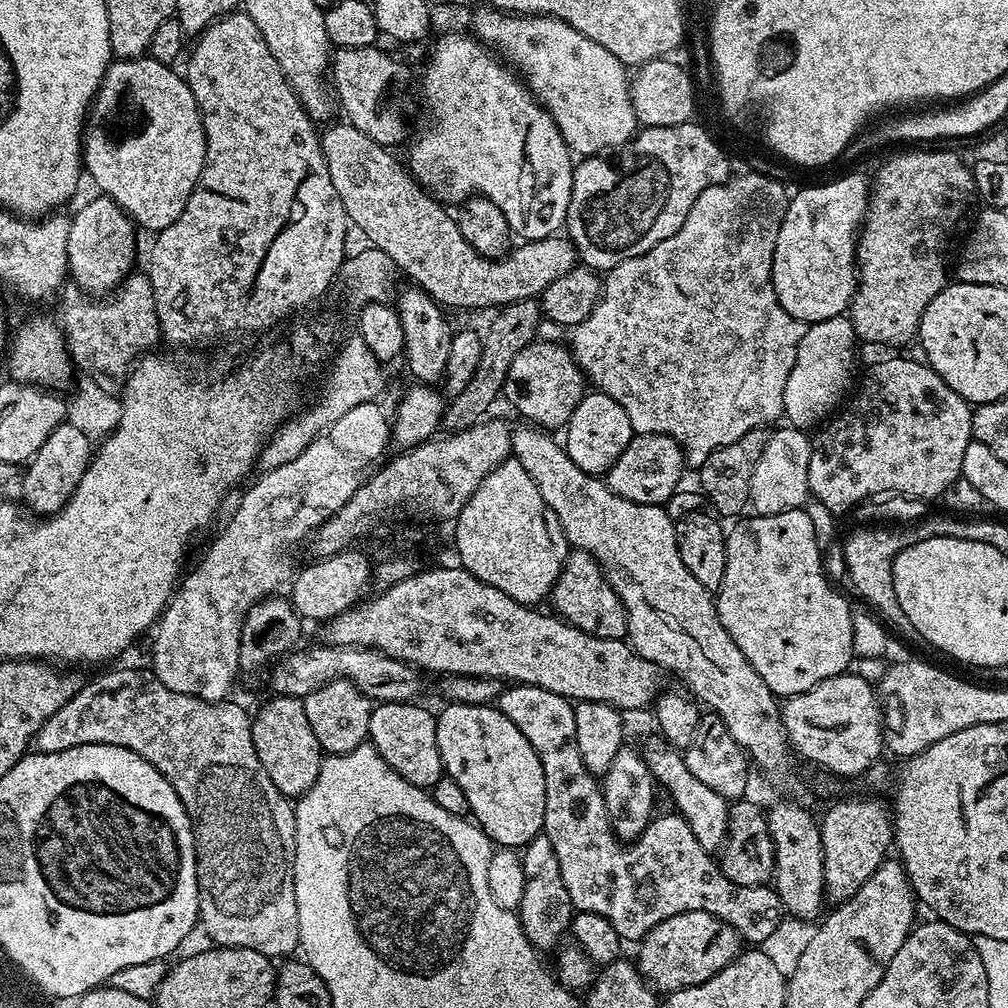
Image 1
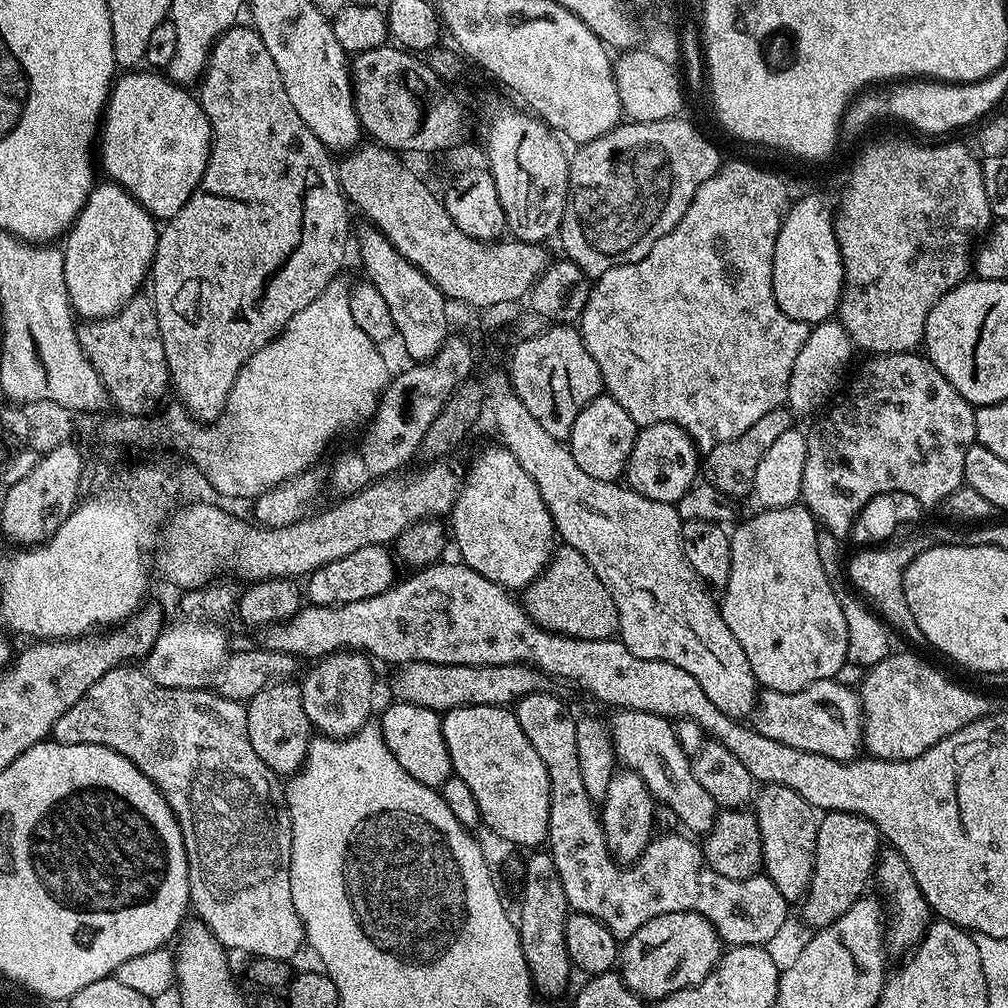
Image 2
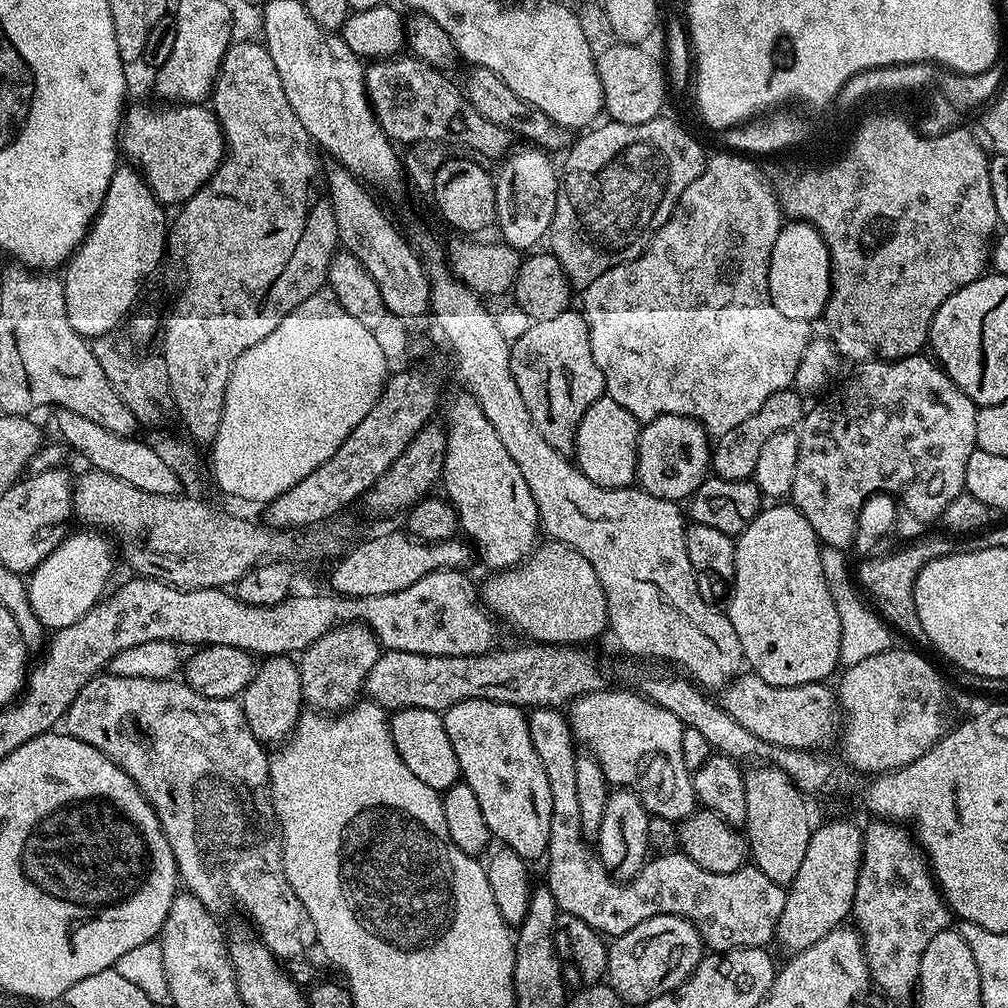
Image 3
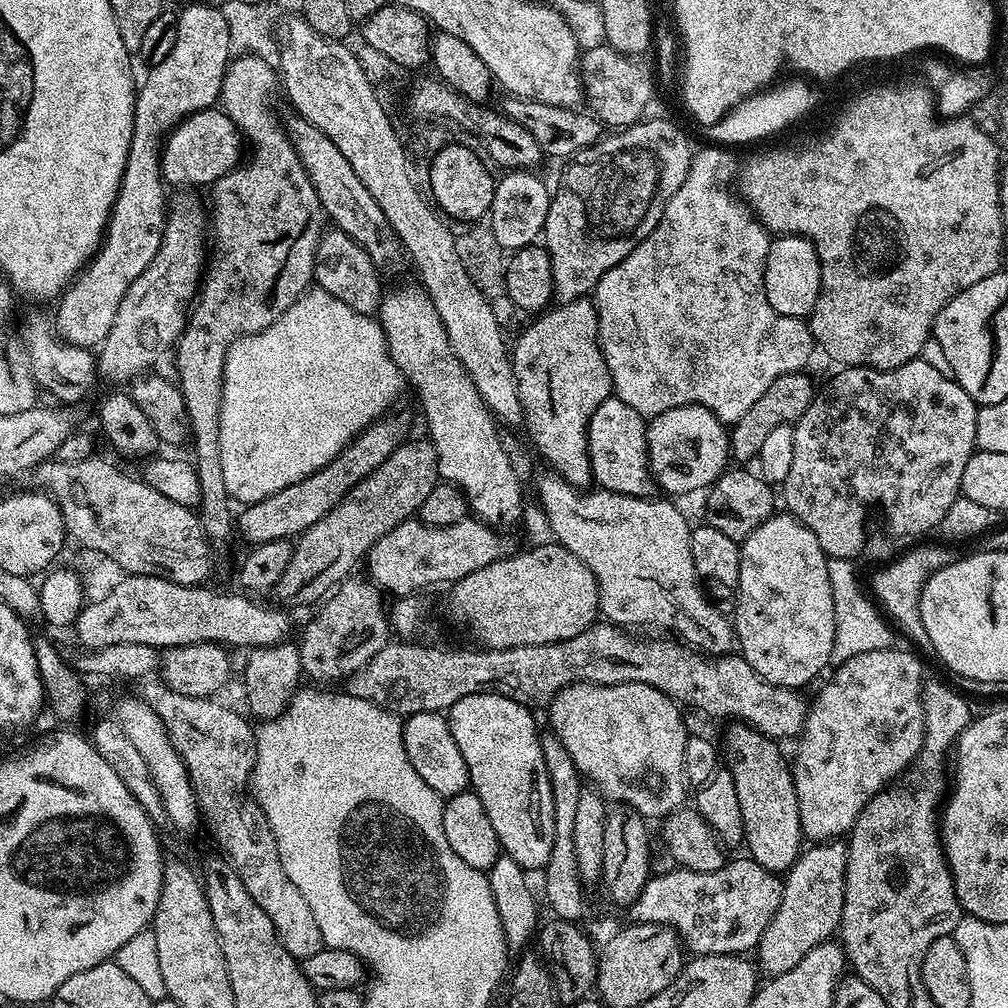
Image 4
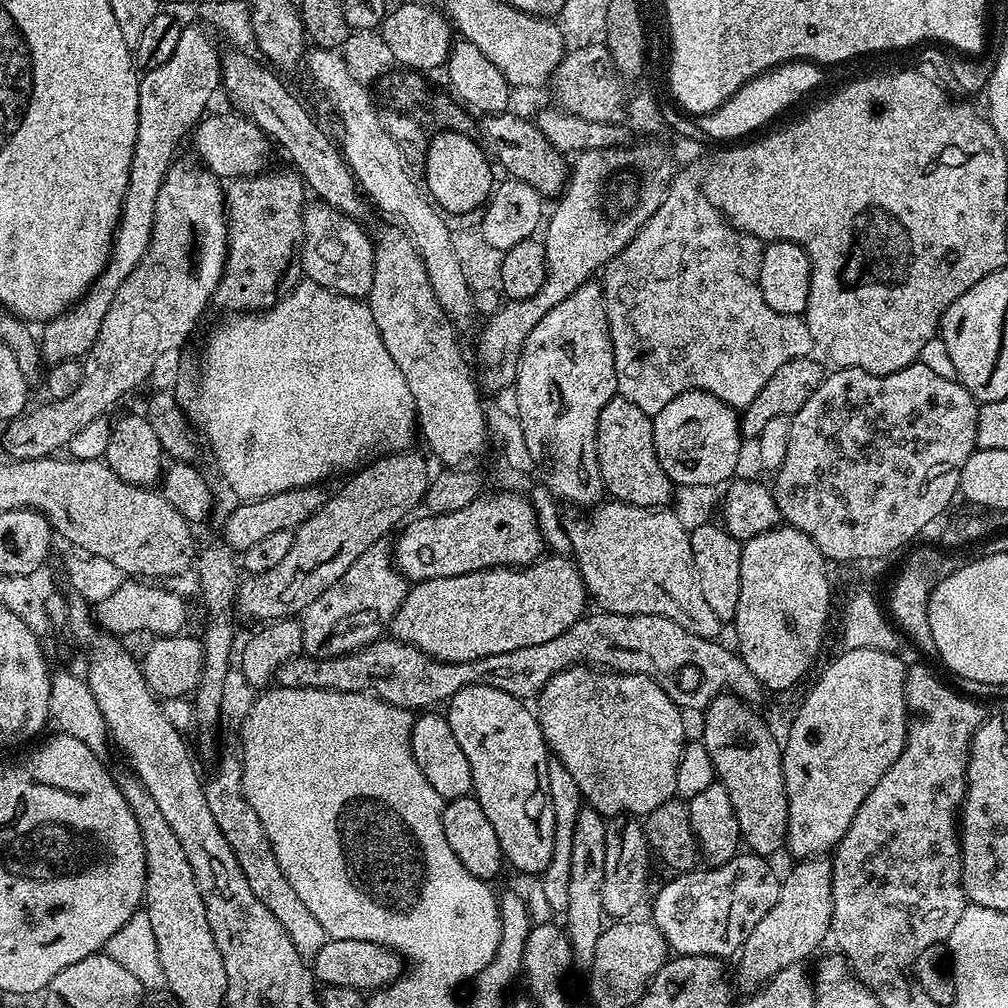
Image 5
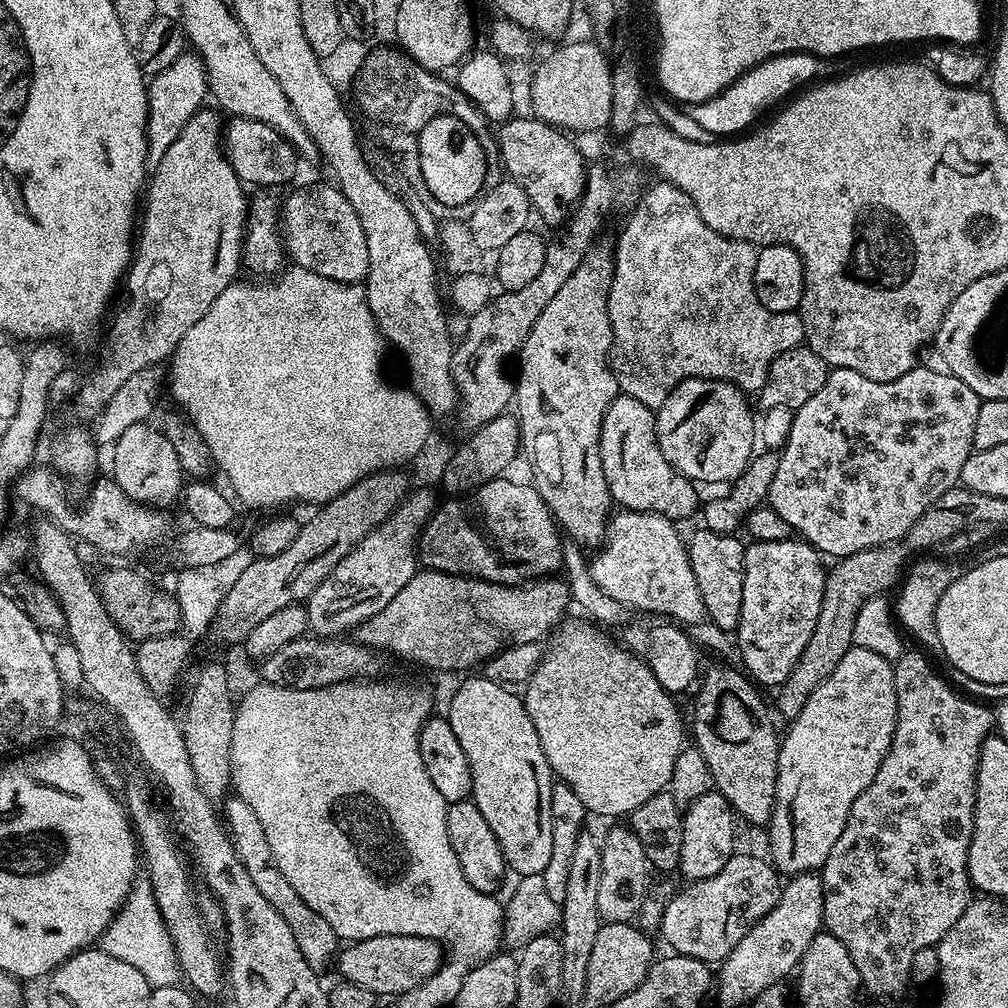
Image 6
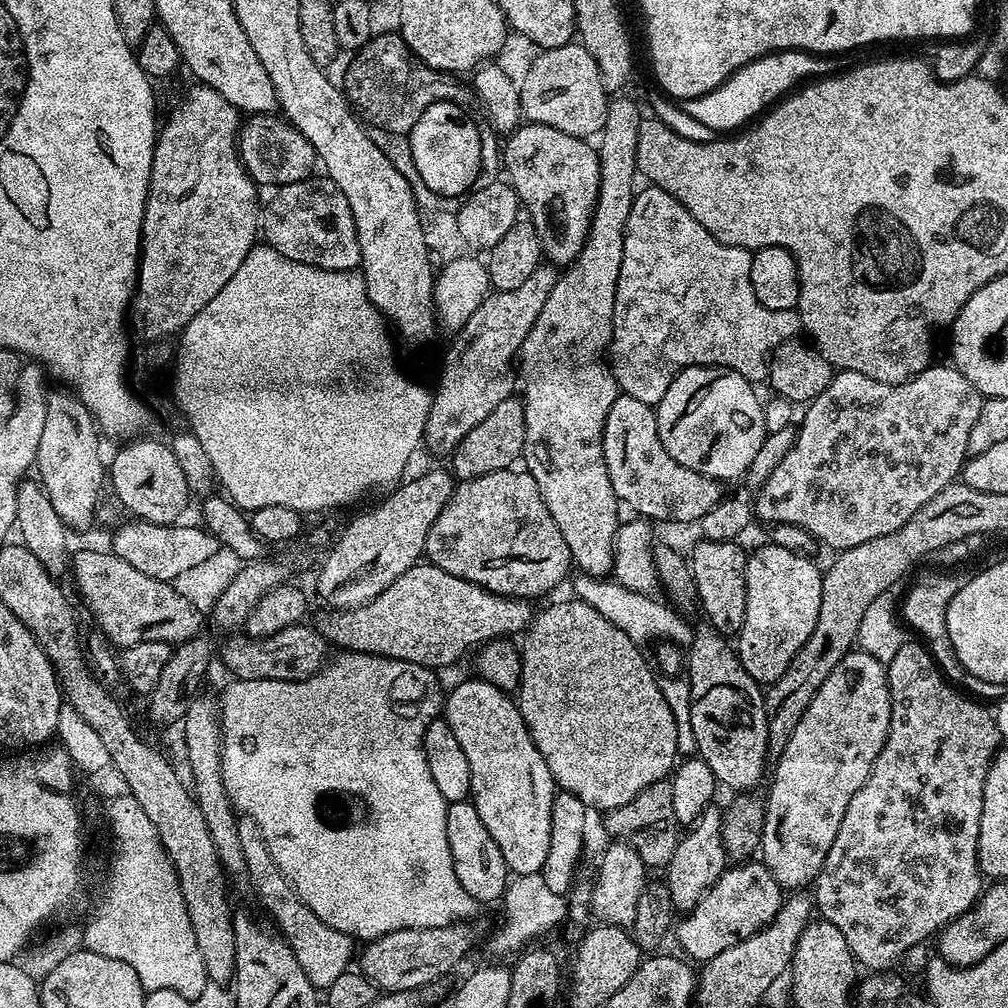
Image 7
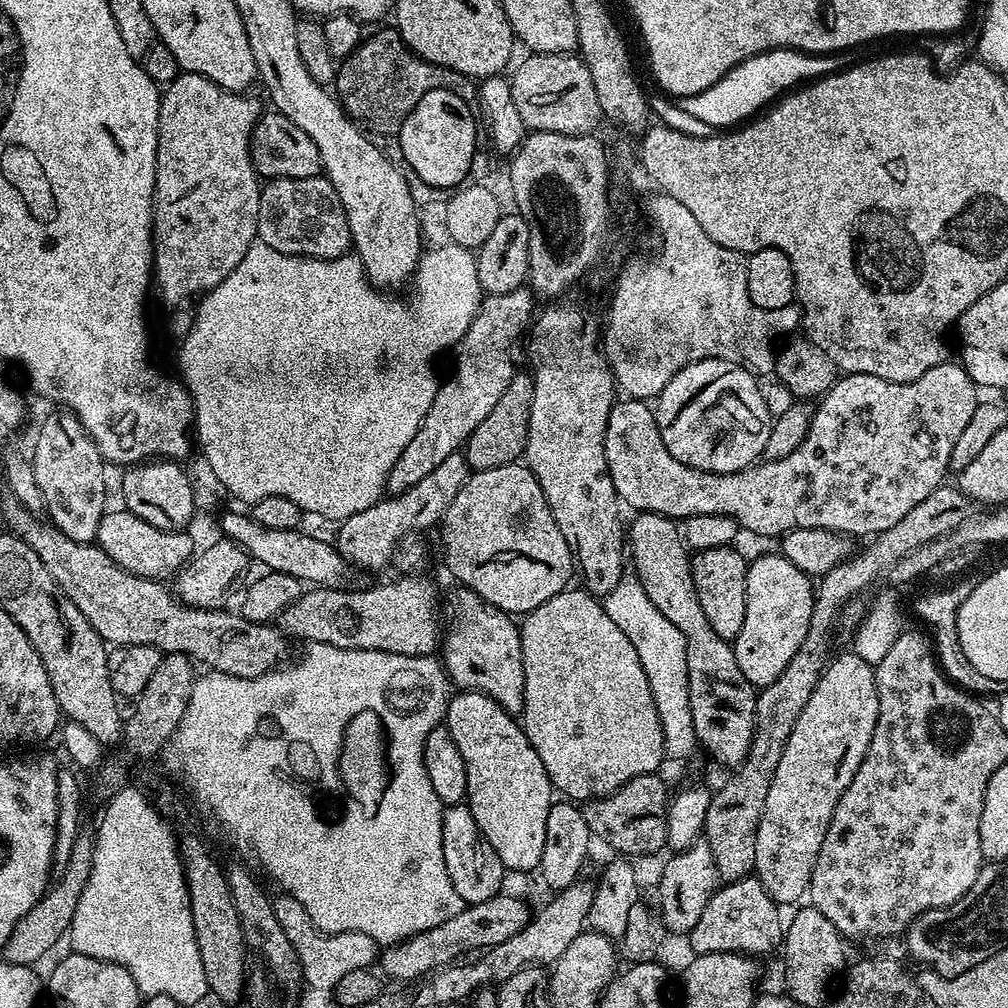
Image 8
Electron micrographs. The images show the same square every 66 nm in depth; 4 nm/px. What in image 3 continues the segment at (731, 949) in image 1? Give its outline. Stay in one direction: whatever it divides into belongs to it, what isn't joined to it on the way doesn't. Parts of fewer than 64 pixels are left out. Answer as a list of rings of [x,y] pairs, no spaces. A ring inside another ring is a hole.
[[[661,914],[638,922],[634,930],[615,937],[608,944],[606,983],[609,984],[625,1005],[643,1006],[654,998],[673,992],[687,980],[706,955],[706,945],[692,921],[684,916]]]

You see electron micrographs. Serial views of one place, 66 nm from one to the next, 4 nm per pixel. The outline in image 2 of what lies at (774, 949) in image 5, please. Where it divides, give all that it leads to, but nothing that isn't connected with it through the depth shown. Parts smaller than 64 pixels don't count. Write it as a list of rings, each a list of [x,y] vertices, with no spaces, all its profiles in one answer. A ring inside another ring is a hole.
[[[825,812],[816,826],[816,857],[812,886],[802,901],[802,920],[812,930],[834,923],[854,902],[865,895],[864,887],[873,879],[877,859],[882,851],[882,837],[866,818],[849,812]]]

